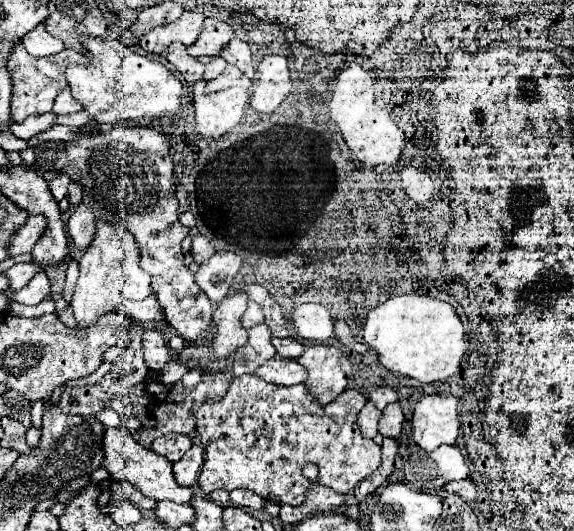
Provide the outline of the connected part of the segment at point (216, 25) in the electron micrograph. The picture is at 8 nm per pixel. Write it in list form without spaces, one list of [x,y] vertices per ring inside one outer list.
[[[205,18],[205,30],[201,32],[199,40],[187,48],[187,52],[195,58],[199,56],[213,56],[227,48],[233,38],[233,28],[227,22],[217,18]]]

